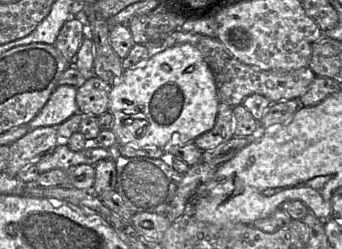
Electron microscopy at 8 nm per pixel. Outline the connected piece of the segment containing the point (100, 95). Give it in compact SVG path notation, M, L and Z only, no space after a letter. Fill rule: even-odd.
M93 75L77 88L78 113L100 116L109 110L109 93L112 86Z

